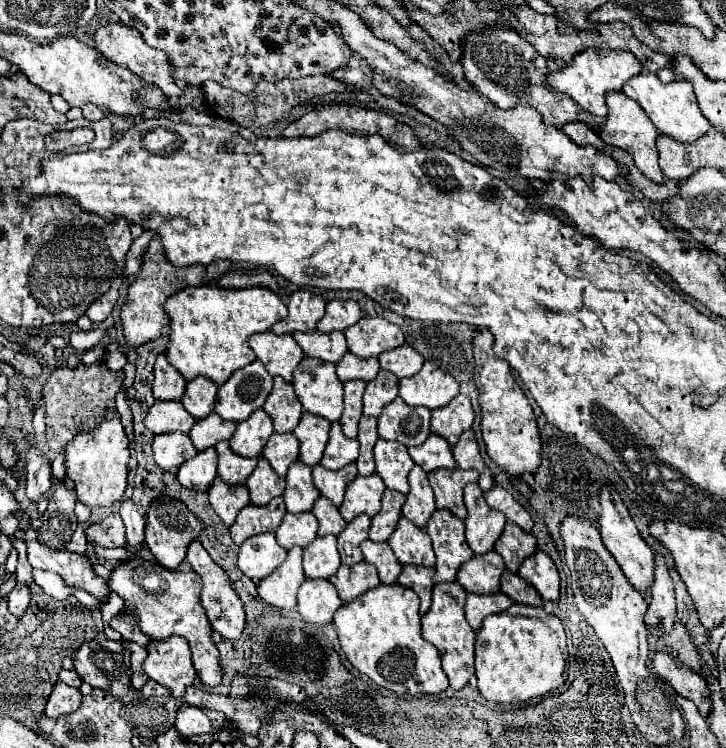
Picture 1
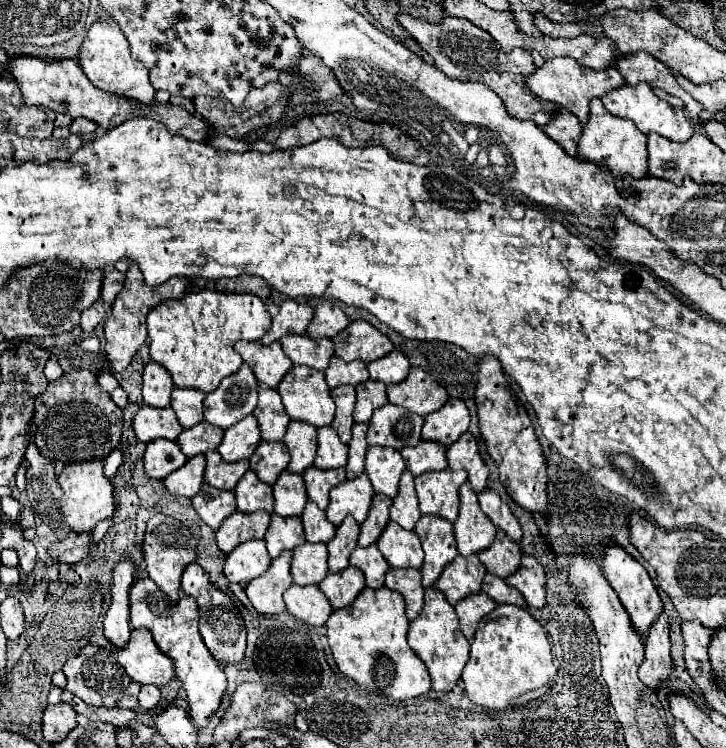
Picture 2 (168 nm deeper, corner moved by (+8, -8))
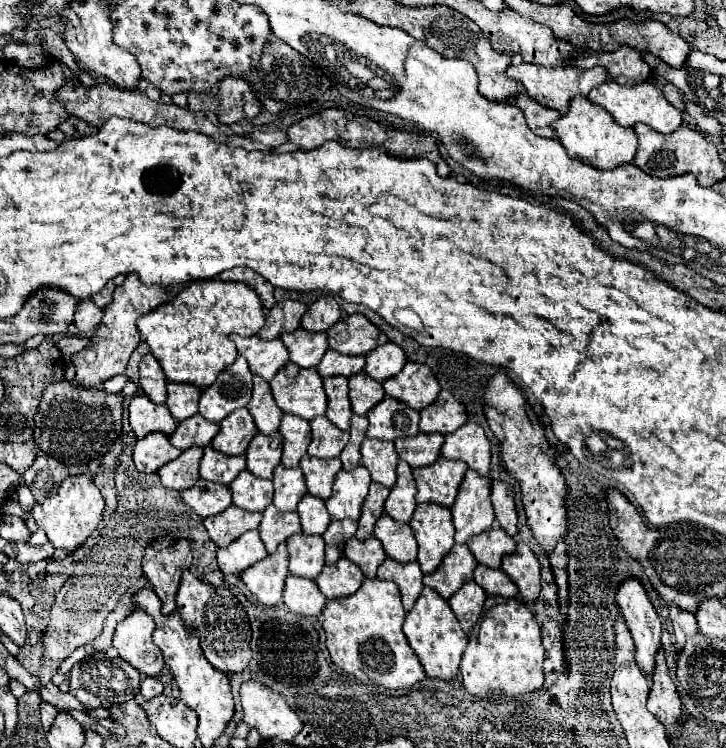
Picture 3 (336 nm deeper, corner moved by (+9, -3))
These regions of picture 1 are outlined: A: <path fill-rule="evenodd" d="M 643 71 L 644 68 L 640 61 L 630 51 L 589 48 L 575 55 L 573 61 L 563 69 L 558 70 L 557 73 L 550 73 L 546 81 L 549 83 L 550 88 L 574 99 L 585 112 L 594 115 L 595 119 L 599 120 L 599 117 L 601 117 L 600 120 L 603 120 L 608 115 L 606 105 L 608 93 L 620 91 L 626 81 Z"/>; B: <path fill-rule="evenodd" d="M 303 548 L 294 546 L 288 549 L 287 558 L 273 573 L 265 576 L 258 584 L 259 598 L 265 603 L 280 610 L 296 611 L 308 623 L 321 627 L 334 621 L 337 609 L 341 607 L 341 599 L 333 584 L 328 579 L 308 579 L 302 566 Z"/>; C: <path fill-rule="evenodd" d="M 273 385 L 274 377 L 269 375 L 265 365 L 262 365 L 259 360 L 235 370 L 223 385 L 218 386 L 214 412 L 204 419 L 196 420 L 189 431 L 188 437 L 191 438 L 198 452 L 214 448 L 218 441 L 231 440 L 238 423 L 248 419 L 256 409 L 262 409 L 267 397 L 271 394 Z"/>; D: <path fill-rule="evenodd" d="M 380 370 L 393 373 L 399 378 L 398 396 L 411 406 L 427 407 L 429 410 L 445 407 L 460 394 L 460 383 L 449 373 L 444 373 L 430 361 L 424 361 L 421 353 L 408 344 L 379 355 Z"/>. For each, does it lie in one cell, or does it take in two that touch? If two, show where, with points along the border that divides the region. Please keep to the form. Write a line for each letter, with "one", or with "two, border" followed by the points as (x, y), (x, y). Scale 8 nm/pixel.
A: one
B: two, border (306, 578), (298, 587), (295, 610)
C: two, border (213, 412), (225, 419), (237, 423)
D: two, border (424, 361), (416, 373), (399, 379)

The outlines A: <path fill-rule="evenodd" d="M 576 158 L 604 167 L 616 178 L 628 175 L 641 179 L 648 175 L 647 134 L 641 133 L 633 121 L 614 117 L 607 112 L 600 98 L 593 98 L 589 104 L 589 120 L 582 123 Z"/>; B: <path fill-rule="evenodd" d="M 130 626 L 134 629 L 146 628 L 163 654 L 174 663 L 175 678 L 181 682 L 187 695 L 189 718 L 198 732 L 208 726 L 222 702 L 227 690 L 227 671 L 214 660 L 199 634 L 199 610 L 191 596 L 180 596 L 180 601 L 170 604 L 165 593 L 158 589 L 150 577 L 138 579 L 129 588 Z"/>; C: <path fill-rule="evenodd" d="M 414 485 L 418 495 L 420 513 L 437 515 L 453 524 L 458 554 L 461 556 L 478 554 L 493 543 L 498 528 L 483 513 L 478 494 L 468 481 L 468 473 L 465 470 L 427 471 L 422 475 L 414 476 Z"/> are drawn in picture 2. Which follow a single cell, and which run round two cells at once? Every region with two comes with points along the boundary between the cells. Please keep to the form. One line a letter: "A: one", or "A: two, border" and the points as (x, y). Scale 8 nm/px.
A: one
B: one
C: two, border (467, 479), (459, 487), (459, 506), (453, 523)

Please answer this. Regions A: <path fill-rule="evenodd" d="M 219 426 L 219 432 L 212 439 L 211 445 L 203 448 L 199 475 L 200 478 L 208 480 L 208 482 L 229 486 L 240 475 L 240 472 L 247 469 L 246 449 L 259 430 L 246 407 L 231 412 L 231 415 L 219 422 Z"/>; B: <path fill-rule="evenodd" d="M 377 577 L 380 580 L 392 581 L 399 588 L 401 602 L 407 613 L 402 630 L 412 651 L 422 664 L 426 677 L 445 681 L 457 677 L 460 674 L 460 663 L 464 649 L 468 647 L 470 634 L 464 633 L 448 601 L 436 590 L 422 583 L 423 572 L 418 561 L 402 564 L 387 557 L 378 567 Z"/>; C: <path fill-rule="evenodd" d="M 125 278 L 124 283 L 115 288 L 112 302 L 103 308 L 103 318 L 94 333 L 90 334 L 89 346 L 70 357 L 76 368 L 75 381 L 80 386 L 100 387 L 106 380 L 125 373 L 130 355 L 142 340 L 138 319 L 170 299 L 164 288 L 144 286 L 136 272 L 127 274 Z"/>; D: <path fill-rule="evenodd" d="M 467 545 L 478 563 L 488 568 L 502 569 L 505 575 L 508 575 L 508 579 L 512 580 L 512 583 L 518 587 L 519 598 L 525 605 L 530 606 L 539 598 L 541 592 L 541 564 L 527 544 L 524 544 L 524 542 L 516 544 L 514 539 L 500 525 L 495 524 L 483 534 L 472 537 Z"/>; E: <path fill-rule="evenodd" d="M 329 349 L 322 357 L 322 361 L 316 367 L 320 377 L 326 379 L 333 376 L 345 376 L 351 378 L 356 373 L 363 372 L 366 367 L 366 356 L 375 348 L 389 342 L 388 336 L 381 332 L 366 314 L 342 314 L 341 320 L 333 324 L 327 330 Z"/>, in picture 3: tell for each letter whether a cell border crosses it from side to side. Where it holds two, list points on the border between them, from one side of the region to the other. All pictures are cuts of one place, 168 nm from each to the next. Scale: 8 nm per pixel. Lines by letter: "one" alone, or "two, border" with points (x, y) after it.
A: two, border (210, 445), (224, 453), (244, 455)
B: two, border (424, 585), (416, 599), (407, 612)
C: one
D: two, border (517, 544), (515, 550), (501, 560), (501, 568)
E: two, border (329, 349), (335, 349), (344, 354), (362, 354), (365, 356)

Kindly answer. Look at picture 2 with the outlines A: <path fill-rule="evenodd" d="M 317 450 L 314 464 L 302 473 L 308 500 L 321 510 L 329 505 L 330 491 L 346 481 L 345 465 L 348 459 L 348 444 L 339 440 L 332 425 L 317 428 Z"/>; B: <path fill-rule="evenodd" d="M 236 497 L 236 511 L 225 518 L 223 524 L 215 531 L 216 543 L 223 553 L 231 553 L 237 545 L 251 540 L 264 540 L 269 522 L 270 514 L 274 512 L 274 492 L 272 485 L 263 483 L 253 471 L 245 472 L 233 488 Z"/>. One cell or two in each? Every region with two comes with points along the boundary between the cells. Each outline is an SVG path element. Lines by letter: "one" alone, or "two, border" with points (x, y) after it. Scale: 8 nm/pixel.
A: two, border (314, 465), (321, 468), (344, 467)
B: two, border (236, 510), (245, 513), (265, 510), (269, 514)

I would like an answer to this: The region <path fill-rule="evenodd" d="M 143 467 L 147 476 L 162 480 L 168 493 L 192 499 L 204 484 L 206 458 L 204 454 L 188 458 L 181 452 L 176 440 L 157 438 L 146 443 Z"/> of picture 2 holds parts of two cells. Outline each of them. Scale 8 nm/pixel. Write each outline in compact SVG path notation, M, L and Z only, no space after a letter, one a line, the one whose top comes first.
M157 438L146 443L143 467L147 476L163 480L185 465L187 458L176 440Z
M204 454L187 458L185 465L177 468L177 471L167 475L162 480L165 489L173 495L192 499L199 493L200 487L204 484L205 467L206 458Z

